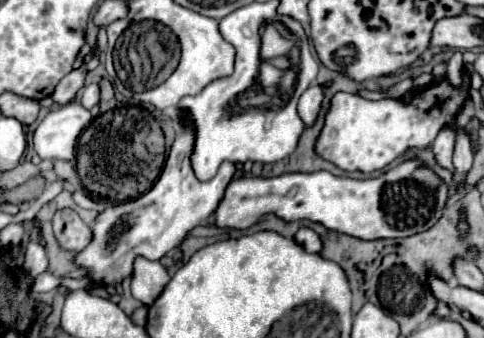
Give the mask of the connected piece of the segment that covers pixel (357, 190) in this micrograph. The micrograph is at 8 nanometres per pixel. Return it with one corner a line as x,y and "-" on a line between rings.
409,159
397,167
369,179
337,177
329,171
317,173
285,173
279,177
241,177
233,179
213,213
217,227
247,229
263,215
275,213
285,221
309,219
325,225
331,231
373,241
409,237
433,227
449,199
449,185
423,165
419,159

